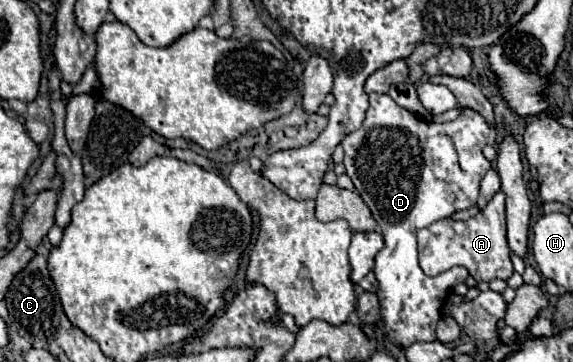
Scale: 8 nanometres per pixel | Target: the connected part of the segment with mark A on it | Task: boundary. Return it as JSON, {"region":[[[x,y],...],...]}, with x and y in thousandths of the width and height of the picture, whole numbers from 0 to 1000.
{"region":[[[867,530],[853,564],[825,602],[812,613],[794,613],[791,602],[773,602],[752,624],[731,635],[731,735],[745,762],[763,762],[787,735],[812,735],[832,779],[857,779],[860,768],[885,773],[895,751],[885,680],[881,536]]]}

